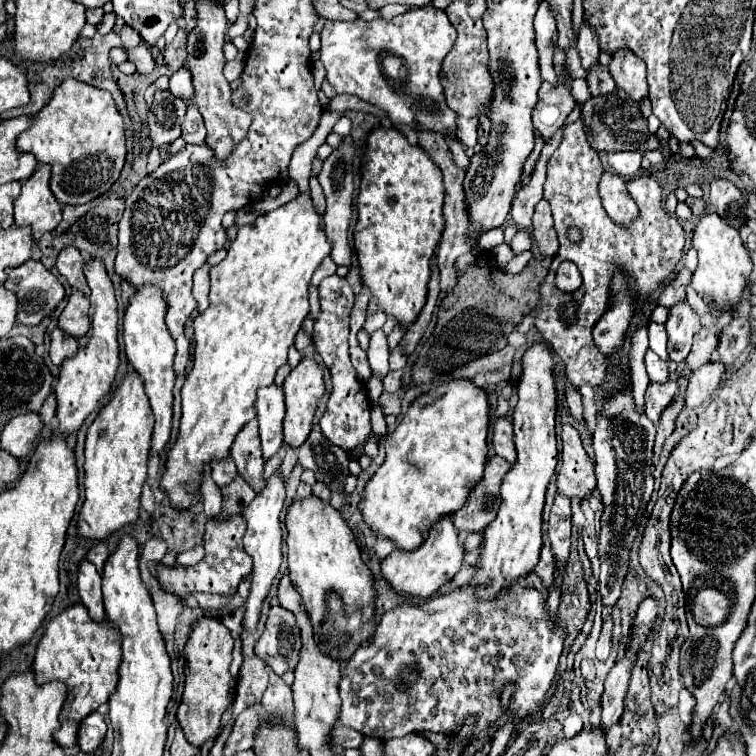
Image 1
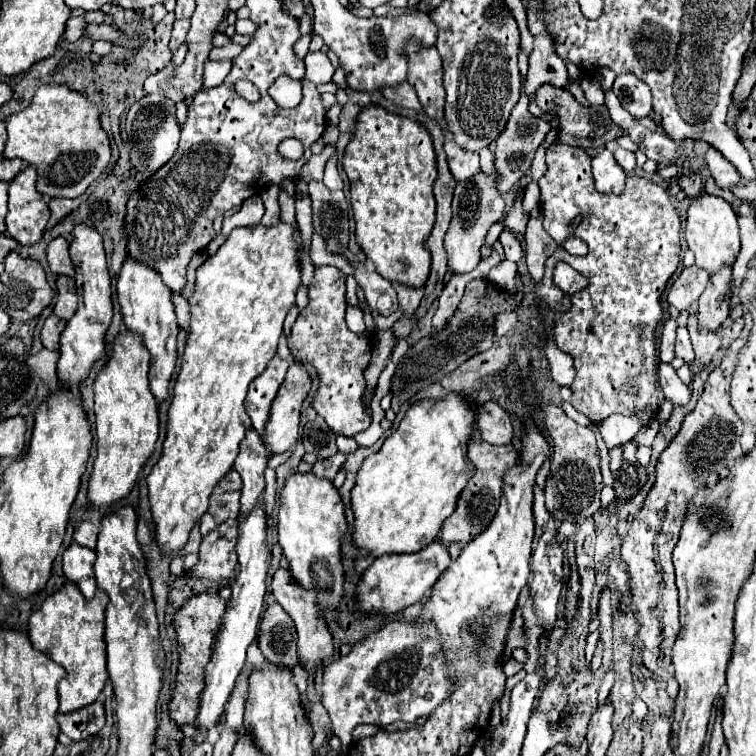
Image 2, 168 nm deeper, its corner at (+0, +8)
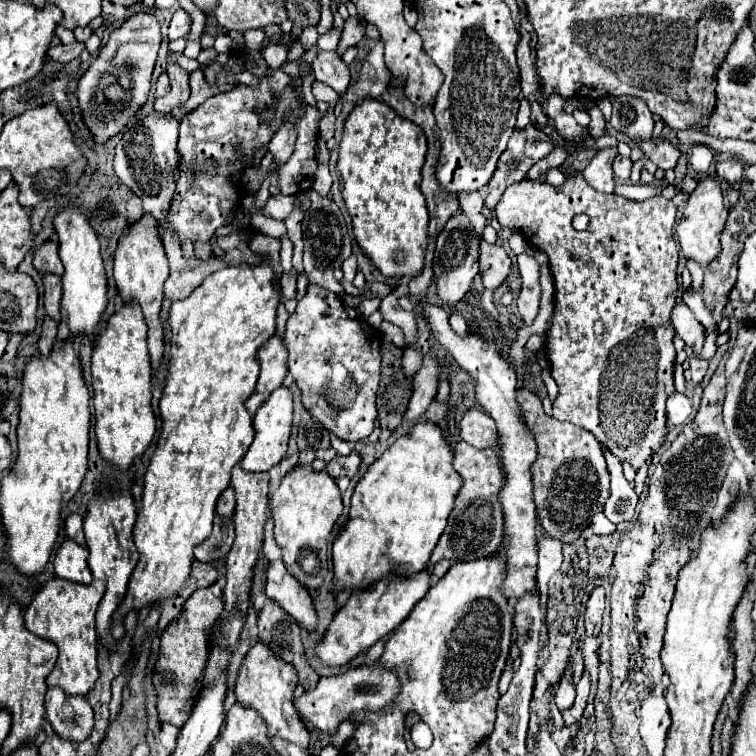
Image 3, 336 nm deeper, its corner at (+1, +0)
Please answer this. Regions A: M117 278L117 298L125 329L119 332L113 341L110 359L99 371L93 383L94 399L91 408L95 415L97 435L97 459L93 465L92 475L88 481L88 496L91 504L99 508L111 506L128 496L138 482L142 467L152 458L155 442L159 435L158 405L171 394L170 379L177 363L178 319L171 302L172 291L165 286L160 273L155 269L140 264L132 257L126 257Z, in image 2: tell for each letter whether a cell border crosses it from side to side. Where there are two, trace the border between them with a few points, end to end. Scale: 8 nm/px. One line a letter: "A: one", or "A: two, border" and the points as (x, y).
A: two, border (125, 329), (137, 333), (147, 349), (149, 354), (148, 387), (154, 398), (159, 402)

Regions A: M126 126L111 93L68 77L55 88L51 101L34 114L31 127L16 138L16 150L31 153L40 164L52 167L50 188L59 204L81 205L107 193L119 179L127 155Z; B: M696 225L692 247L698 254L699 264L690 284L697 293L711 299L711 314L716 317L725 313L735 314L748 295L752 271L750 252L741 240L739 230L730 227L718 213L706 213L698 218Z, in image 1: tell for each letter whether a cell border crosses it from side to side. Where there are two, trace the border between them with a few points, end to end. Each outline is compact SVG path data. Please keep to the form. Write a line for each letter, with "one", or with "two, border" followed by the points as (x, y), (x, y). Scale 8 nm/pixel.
A: one
B: one

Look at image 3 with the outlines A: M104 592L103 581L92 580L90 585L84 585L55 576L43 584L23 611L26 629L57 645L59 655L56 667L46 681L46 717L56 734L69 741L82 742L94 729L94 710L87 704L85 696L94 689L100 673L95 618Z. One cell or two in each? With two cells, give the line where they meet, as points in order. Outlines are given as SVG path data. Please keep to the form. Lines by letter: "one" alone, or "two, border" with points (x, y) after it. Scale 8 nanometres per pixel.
A: two, border (48, 688), (58, 686), (67, 694), (84, 697)

